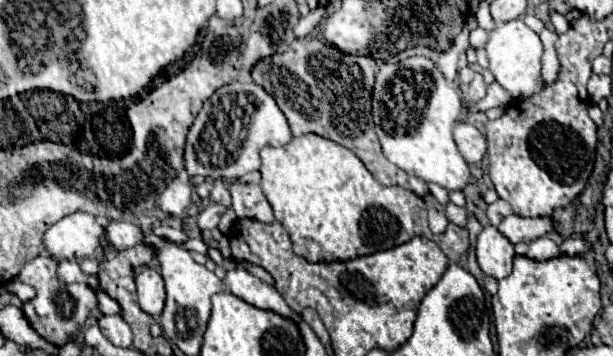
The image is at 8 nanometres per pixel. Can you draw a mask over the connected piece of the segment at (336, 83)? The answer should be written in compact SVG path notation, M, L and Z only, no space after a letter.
M296 38L284 54L264 58L252 70L252 78L268 94L274 96L286 114L292 134L318 134L348 150L352 150L372 176L384 186L410 188L408 174L390 164L380 148L372 122L372 88L376 78L376 62L364 56L340 54L338 48L320 40Z

